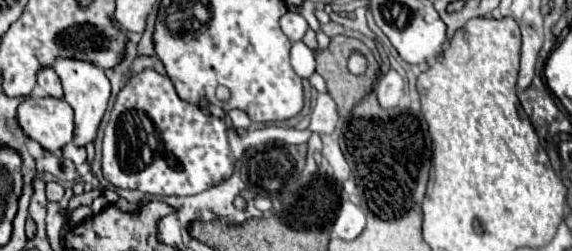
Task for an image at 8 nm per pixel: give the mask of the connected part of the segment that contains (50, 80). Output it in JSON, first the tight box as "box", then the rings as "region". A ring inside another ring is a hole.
{"box":[38,67,62,97],"region":[[[42,67],[38,71],[38,87],[50,95],[50,97],[62,97],[62,87],[60,87],[60,79],[56,75],[56,71],[52,67]]]}

